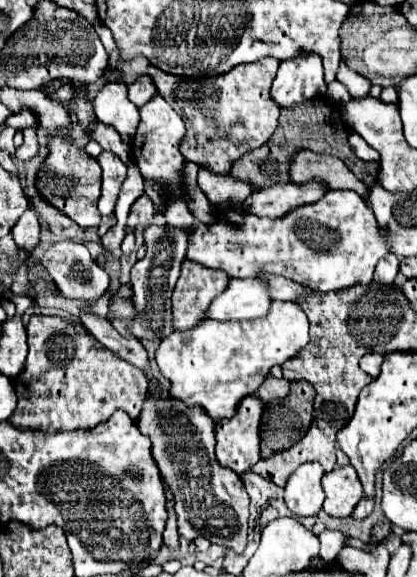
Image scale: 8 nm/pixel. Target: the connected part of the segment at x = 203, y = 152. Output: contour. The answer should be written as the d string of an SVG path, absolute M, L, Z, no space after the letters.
M137 56L129 62L119 60L117 70L109 74L109 80L121 76L123 82L129 84L137 76L149 74L157 86L157 92L167 98L173 110L185 120L187 132L185 142L181 144L181 154L189 162L203 164L217 174L227 174L229 166L237 158L265 144L277 128L281 108L271 102L271 84L277 68L279 62L275 58L261 58L261 62L235 66L229 74L219 74L217 78L181 78L159 70L145 58Z

